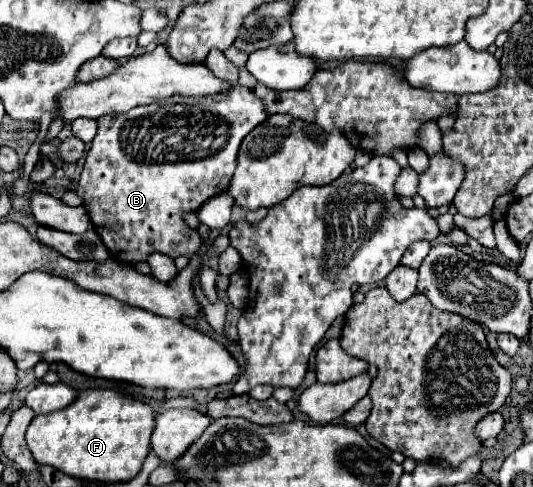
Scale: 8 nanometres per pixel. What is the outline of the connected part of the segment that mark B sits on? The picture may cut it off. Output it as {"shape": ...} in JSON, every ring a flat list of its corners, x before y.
{"shape":[[234,86,232,90,228,90,228,94,216,94,216,98,182,98,176,94,176,98,166,98,164,102,156,102,156,104,150,104,150,106,138,106,138,108,132,108,130,112,126,114,110,114,110,116,102,116,98,120,98,134,94,136,92,140,92,146,88,150,88,156,86,156,86,164,84,164,84,170,80,174,80,180,78,180,78,186,76,186,76,194,82,198,82,206,86,208,94,228,104,228,104,230,96,230,98,236,102,238,102,242,106,244,110,256,118,262,124,262,124,264,136,264,136,262,146,262,150,254,154,252,160,252,160,254,166,254,170,256,172,260,178,258,178,256,196,256,200,254,200,248,202,248,202,238,196,230,188,228,186,222,184,222,184,214,186,212,196,212,206,200,214,198,216,194,222,194,228,190,228,182,236,170,236,158,238,158,238,150,240,150,240,142,244,140,244,136,254,130,260,122,264,122,268,116,268,112,264,110,264,102,260,102,260,98,256,94,252,94,252,90,244,88,244,86]]}

